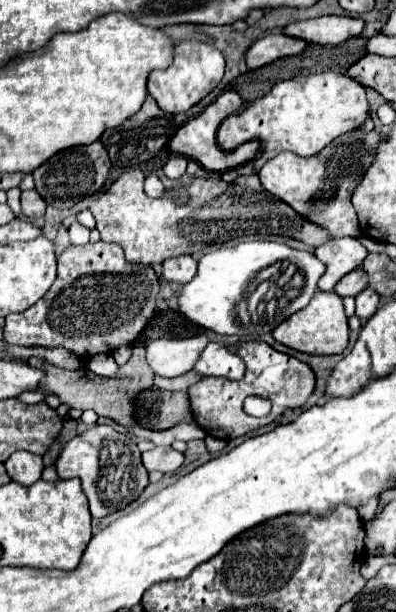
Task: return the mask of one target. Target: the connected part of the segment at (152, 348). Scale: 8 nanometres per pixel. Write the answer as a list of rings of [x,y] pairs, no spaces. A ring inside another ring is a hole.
[[[207,335],[189,339],[155,339],[147,343],[147,363],[161,377],[179,377],[193,369],[207,343]]]

